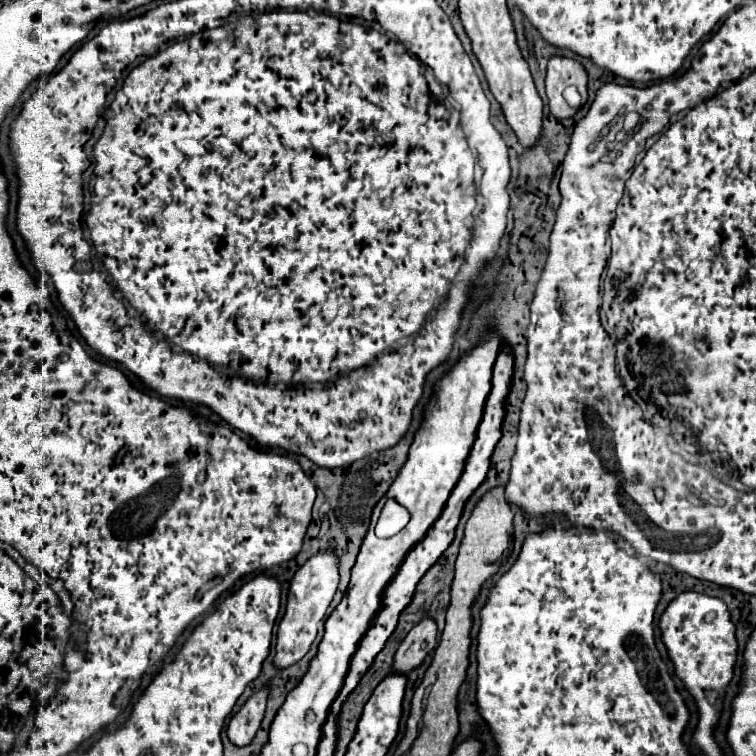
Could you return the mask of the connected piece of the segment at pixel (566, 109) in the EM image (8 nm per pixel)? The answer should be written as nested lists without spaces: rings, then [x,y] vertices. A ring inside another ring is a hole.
[[[552,58],[548,62],[548,74],[546,74],[546,96],[548,96],[548,106],[550,114],[558,120],[572,118],[576,114],[574,108],[566,104],[562,98],[562,90],[566,86],[576,86],[582,102],[586,102],[586,72],[584,68],[568,58]]]

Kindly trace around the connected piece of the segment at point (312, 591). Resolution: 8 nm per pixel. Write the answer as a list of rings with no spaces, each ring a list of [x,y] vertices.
[[[332,548],[318,552],[314,558],[310,558],[294,574],[292,584],[290,584],[290,592],[288,592],[288,600],[286,600],[286,612],[284,612],[280,626],[278,626],[280,638],[276,640],[274,664],[280,670],[298,662],[310,650],[310,646],[318,634],[318,624],[326,616],[326,610],[334,598],[336,588],[338,588],[338,562],[334,560]]]

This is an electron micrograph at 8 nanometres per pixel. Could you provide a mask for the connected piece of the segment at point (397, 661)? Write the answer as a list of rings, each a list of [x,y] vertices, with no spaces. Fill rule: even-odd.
[[[424,616],[402,640],[396,656],[394,656],[394,670],[400,674],[408,674],[416,666],[422,664],[422,660],[436,648],[438,640],[438,628],[434,618]]]

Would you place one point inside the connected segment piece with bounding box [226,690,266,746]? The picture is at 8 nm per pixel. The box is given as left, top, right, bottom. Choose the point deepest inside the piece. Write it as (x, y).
(243, 726)

